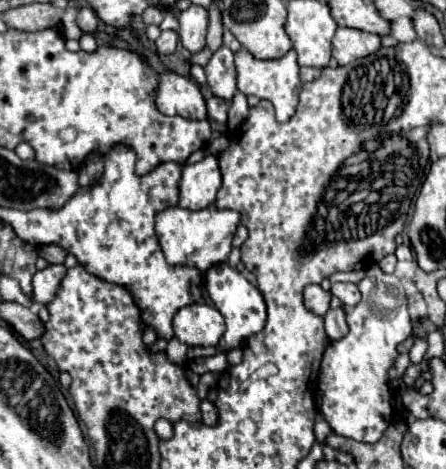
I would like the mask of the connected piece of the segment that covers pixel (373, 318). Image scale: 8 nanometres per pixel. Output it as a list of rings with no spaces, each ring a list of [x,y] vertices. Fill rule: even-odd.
[[[372,265],[366,269],[366,277],[358,283],[358,289],[362,293],[362,299],[346,315],[350,331],[346,337],[332,341],[326,347],[322,367],[320,367],[318,387],[324,391],[322,417],[330,423],[336,435],[350,437],[350,439],[364,441],[364,443],[376,443],[382,437],[384,429],[390,425],[390,419],[394,415],[394,399],[386,385],[386,375],[388,375],[388,369],[394,365],[394,359],[398,357],[396,345],[404,341],[406,337],[410,337],[412,333],[412,321],[408,315],[404,287],[396,275],[388,275],[378,265]]]

